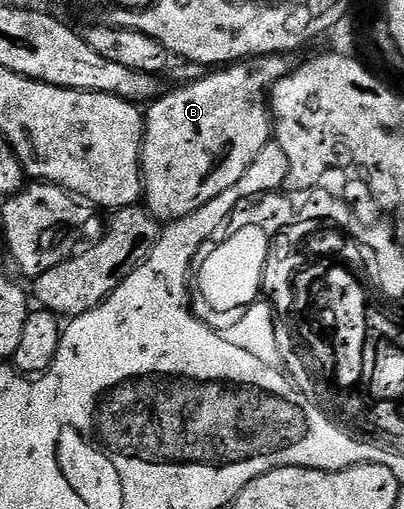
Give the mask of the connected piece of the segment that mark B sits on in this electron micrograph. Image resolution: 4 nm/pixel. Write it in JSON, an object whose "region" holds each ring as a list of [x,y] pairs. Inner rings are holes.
{"region":[[[269,54],[223,68],[213,69],[205,78],[161,93],[147,107],[144,120],[144,147],[140,153],[140,176],[144,180],[143,205],[161,223],[167,224],[182,216],[190,216],[202,204],[210,204],[214,196],[234,188],[246,168],[254,164],[258,152],[273,141],[274,127],[270,109],[272,85],[290,73],[289,59],[283,54]]]}

